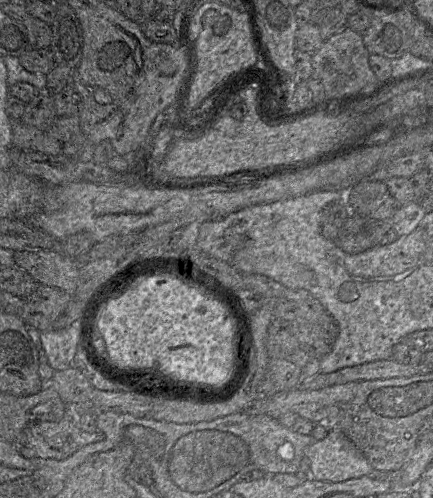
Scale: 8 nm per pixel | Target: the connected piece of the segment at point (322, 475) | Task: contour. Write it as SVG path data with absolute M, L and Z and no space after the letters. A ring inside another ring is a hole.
M339 430L315 441L305 450L310 459L311 478L318 481L342 482L374 471L363 454Z

